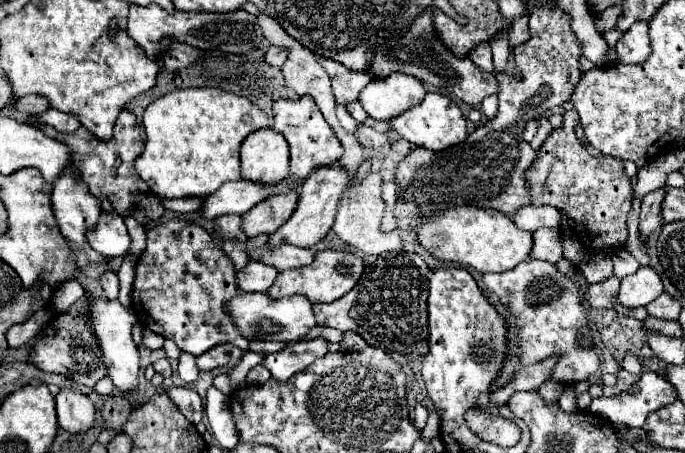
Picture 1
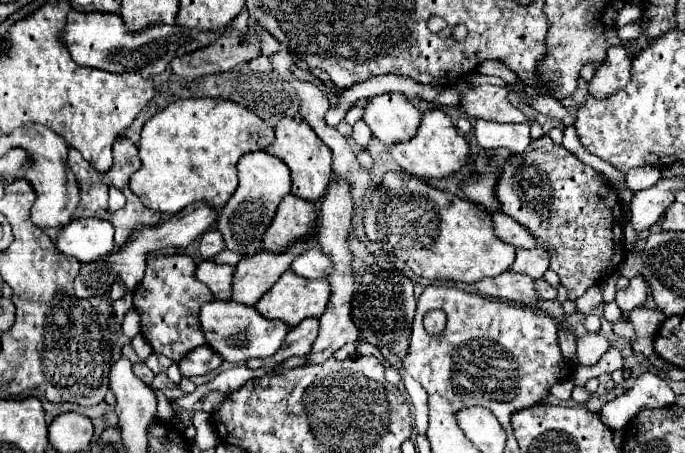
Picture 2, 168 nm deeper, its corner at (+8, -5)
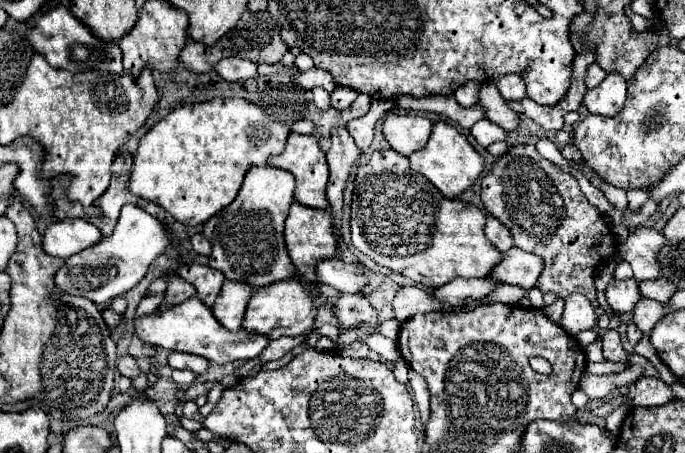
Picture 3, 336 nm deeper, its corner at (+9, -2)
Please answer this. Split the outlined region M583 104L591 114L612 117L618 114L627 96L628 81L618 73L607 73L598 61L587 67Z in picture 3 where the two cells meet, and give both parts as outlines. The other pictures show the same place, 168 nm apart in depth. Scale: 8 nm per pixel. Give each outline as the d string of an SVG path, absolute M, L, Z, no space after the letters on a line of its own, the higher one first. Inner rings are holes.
M598 61L593 62L593 64L587 67L587 71L585 72L584 83L586 90L596 88L596 85L606 78L607 75L608 73L599 66Z
M608 73L596 88L586 90L583 104L591 114L612 117L618 114L627 96L628 81L618 73Z

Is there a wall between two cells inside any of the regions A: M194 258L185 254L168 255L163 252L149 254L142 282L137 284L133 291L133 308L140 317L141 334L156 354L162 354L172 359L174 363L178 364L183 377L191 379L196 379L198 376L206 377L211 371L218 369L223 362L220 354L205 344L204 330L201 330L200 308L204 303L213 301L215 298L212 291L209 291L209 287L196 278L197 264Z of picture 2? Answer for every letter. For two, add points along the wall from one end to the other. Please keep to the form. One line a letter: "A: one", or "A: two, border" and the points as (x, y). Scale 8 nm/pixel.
A: two, border (204, 344), (196, 346), (177, 363)

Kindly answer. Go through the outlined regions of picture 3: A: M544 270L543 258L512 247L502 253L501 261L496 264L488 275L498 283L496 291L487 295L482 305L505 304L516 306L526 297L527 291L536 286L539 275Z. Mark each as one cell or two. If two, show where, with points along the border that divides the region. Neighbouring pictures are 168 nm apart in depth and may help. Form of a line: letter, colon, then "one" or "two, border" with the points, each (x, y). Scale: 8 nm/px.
A: two, border (499, 284), (515, 285), (526, 291)

